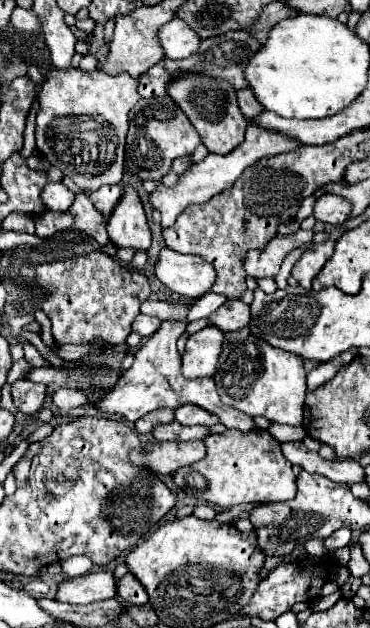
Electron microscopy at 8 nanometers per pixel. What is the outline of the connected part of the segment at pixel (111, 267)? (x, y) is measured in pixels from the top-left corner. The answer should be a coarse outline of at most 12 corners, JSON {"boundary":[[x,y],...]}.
{"boundary":[[97,251],[21,267],[55,343],[125,343],[145,275]]}

